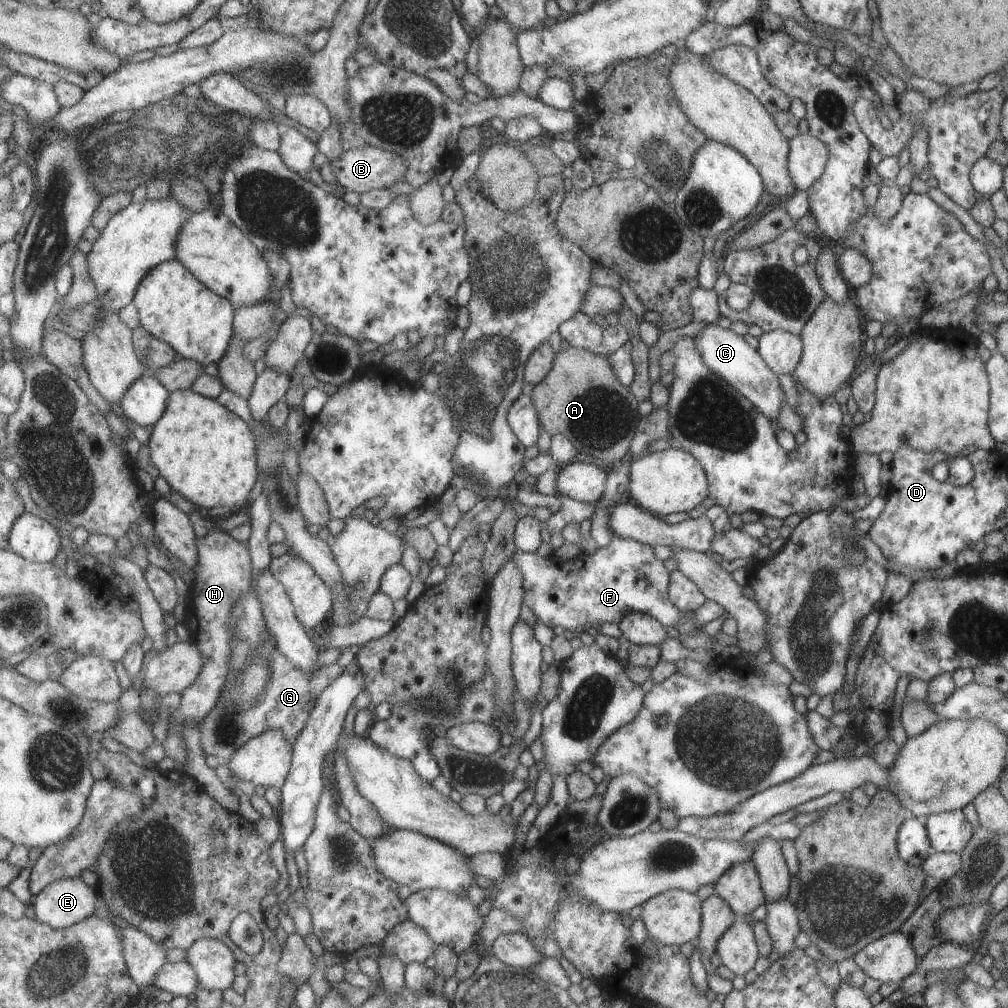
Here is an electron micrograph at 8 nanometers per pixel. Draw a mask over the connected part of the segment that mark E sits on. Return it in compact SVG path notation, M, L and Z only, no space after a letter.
M81 877L55 881L34 897L32 916L43 924L64 929L97 916L99 899L97 888L91 888Z

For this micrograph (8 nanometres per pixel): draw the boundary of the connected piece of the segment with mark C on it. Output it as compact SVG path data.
M718 323L706 325L692 337L692 341L711 372L718 374L731 388L741 393L765 418L775 422L781 401L785 398L777 375L765 364L757 349L749 346L743 336L719 327Z

